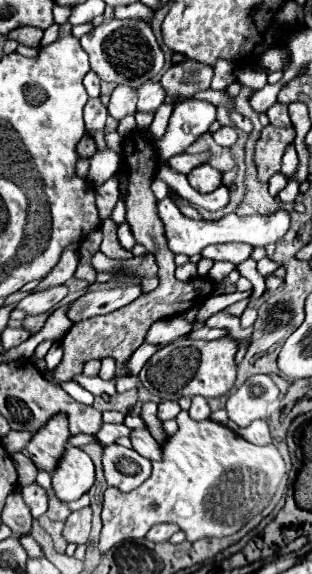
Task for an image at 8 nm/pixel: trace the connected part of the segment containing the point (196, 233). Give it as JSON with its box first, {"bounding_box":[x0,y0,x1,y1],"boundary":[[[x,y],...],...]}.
{"bounding_box":[158,198,290,254],"boundary":[[[164,198],[162,202],[158,202],[158,216],[164,224],[164,236],[168,240],[168,248],[174,254],[200,254],[202,248],[210,246],[210,244],[222,244],[222,242],[244,242],[244,244],[252,244],[252,246],[266,247],[266,244],[276,244],[286,232],[288,232],[288,224],[290,224],[290,216],[288,212],[280,210],[272,216],[246,216],[240,218],[236,214],[228,214],[220,220],[192,220],[184,214],[180,214],[180,210],[176,208],[176,204],[170,198]]]}

